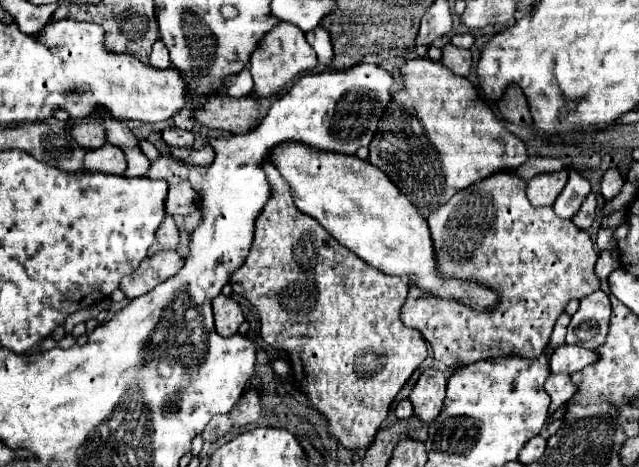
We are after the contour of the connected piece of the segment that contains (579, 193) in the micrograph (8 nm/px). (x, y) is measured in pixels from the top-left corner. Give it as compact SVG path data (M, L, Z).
M570 168L567 186L563 188L563 192L559 194L559 198L553 204L555 214L561 218L571 218L579 210L581 202L587 198L589 192L591 192L589 180L585 180L583 176L579 176L577 170Z

